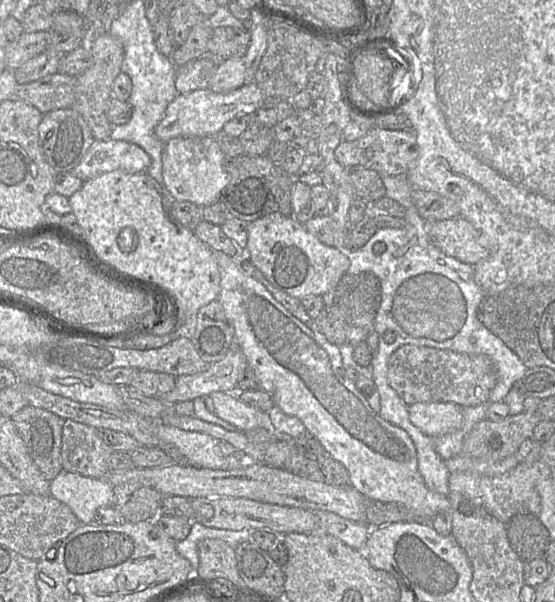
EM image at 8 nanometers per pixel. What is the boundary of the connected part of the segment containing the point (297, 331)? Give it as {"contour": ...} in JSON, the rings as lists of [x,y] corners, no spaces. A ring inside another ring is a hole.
{"contour":[[[214,251],[215,259],[217,261],[221,282],[220,294],[218,300],[223,306],[227,318],[234,326],[234,336],[240,344],[248,361],[248,366],[251,367],[258,378],[260,389],[267,392],[273,399],[274,404],[277,405],[285,414],[298,418],[306,427],[306,431],[314,436],[325,451],[335,460],[340,462],[348,471],[351,485],[358,490],[364,497],[371,501],[380,501],[384,503],[398,503],[402,504],[408,509],[419,514],[427,521],[432,520],[436,514],[441,511],[450,509],[450,502],[448,495],[442,495],[431,491],[425,484],[419,469],[415,445],[406,431],[384,420],[379,413],[375,412],[368,404],[364,395],[358,391],[355,384],[348,378],[345,368],[342,363],[342,356],[338,346],[330,343],[325,336],[320,332],[313,332],[301,321],[288,312],[279,302],[277,302],[272,294],[265,288],[263,284],[250,277],[240,266],[236,258],[230,257],[223,251]]]}

